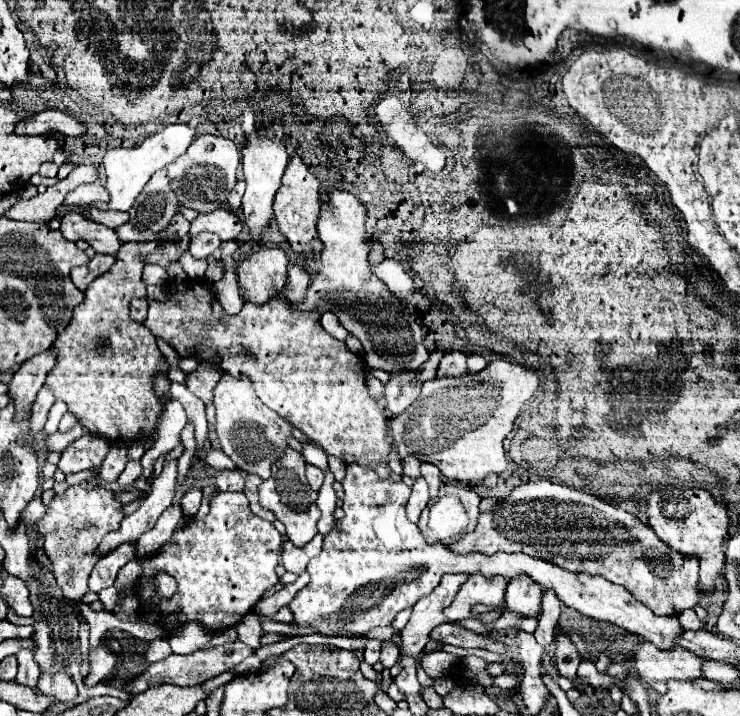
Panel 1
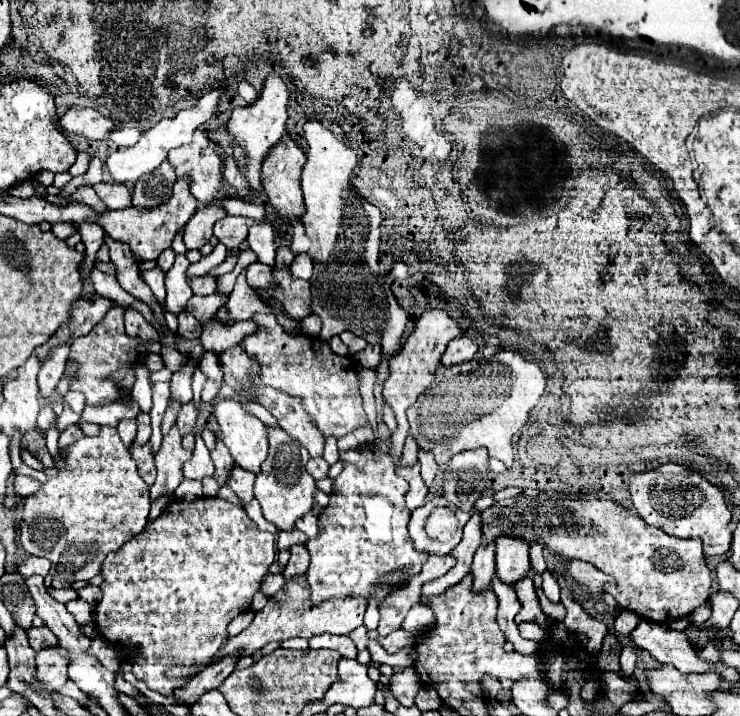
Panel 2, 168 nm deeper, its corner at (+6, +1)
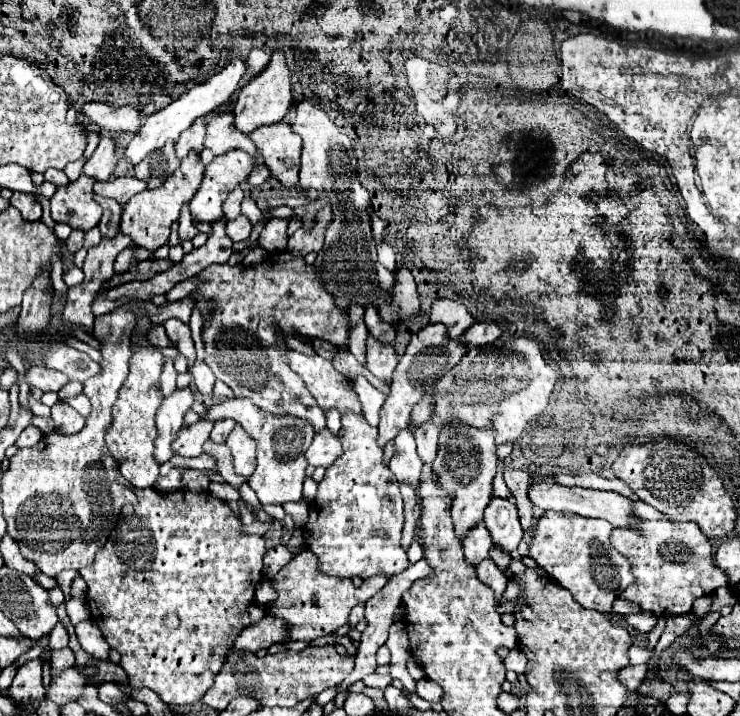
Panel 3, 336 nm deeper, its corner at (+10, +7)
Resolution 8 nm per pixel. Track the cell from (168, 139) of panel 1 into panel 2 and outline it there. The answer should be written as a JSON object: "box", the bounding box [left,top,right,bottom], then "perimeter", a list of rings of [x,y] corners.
{"box":[108,91,222,183],"perimeter":[[[216,91],[216,95],[200,97],[200,101],[192,109],[180,111],[174,119],[162,119],[160,123],[156,123],[148,133],[144,133],[144,137],[140,137],[140,143],[136,143],[134,147],[112,151],[108,155],[108,171],[110,171],[112,179],[116,183],[132,183],[132,181],[138,181],[142,175],[152,173],[166,159],[168,149],[176,149],[176,147],[182,147],[182,145],[192,141],[192,133],[202,123],[206,123],[210,119],[210,115],[214,113],[220,95],[222,95],[222,91]]]}

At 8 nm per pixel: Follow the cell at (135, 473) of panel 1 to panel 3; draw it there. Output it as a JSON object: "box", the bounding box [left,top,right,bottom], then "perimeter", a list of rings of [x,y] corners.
{"box":[106,347,164,487],"perimeter":[[[142,347],[130,357],[130,373],[120,389],[120,397],[112,407],[110,431],[106,431],[106,445],[110,453],[120,463],[120,473],[134,487],[152,487],[160,475],[160,465],[154,459],[154,439],[158,437],[156,429],[156,411],[162,405],[164,397],[160,393],[160,373],[164,357],[156,347]]]}

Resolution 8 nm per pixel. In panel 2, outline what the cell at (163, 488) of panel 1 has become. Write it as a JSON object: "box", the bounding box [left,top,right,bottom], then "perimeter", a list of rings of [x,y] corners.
{"box":[150,427,192,501],"perimeter":[[[172,427],[168,435],[162,439],[162,447],[154,457],[158,475],[154,485],[150,487],[150,501],[156,501],[162,495],[172,495],[174,489],[184,479],[182,463],[186,463],[192,457],[192,451],[184,451],[180,441],[182,435],[178,433],[176,427]]]}

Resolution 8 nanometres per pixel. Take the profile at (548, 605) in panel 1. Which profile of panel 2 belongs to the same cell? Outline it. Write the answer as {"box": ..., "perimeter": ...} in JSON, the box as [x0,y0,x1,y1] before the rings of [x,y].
{"box":[530,545,546,589],"perimeter":[[[530,545],[530,565],[534,571],[534,585],[536,589],[542,589],[542,575],[546,571],[546,561],[542,555],[542,545]]]}

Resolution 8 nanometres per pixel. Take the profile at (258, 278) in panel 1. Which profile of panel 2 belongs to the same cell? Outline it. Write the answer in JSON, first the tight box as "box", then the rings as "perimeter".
{"box":[274,247,294,269],"perimeter":[[[278,247],[274,269],[286,269],[286,267],[290,267],[292,259],[294,259],[294,253],[288,247]]]}

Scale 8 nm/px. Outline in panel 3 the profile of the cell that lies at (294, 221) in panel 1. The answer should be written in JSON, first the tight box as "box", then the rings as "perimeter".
{"box":[248,121,302,187],"perimeter":[[[286,121],[268,127],[258,127],[248,137],[256,143],[274,179],[278,179],[286,187],[298,185],[302,139],[292,131]]]}

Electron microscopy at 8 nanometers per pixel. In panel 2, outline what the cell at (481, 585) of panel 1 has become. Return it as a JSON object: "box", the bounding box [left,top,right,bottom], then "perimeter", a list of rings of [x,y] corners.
{"box":[472,545,496,593],"perimeter":[[[480,545],[478,553],[474,553],[472,561],[472,591],[482,593],[490,589],[490,581],[494,579],[496,569],[494,569],[494,545]]]}

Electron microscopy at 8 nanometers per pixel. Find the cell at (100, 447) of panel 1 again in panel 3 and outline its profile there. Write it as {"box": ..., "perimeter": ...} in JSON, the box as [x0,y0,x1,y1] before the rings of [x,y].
{"box":[52,401,86,433],"perimeter":[[[62,401],[52,407],[52,419],[58,427],[64,429],[64,433],[66,431],[78,433],[86,425],[86,419],[76,409],[72,409],[68,403],[62,403]]]}

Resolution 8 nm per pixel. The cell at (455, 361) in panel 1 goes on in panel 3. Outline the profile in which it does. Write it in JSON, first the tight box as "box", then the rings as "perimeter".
{"box":[460,323,502,345],"perimeter":[[[474,323],[460,339],[468,345],[488,345],[502,335],[500,325],[496,323]]]}

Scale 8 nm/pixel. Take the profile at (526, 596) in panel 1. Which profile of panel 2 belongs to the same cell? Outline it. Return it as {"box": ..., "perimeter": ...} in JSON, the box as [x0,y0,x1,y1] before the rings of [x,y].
{"box":[496,537,530,585],"perimeter":[[[498,537],[496,541],[496,575],[506,585],[516,585],[530,571],[528,543],[514,537]]]}

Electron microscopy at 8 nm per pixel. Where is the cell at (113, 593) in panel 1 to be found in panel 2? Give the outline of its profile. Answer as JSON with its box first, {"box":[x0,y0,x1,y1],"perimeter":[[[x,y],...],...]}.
{"box":[78,585,102,605],"perimeter":[[[88,585],[88,587],[80,589],[80,591],[78,591],[78,595],[80,595],[80,599],[88,601],[90,605],[96,605],[96,603],[102,599],[102,589],[100,589],[100,587],[96,587],[96,585]]]}

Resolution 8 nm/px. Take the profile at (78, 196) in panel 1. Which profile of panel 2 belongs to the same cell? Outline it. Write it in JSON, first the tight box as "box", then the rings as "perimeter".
{"box":[94,183,130,209],"perimeter":[[[98,183],[94,185],[94,191],[106,203],[106,209],[130,207],[130,189],[122,183]]]}

